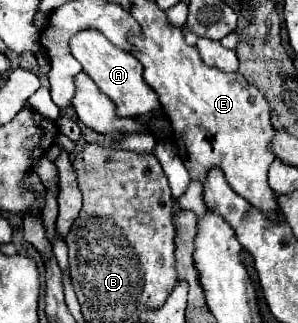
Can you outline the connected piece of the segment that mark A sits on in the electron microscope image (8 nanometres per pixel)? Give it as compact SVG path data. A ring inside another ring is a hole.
M82 30L70 42L72 54L82 64L84 72L96 82L96 86L116 104L116 114L120 118L138 118L146 114L162 114L162 104L156 92L146 84L142 72L144 66L132 58L132 54L116 48L108 38L96 30Z

